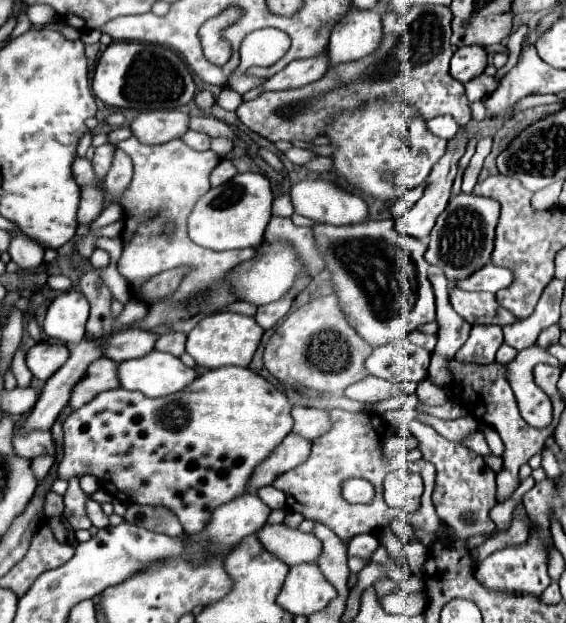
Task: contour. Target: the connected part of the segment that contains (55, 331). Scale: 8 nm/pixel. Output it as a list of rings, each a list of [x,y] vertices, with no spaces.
[[[69,289],[55,295],[49,303],[43,321],[43,331],[47,337],[63,339],[69,345],[75,345],[85,337],[87,317],[89,305],[85,295]]]

